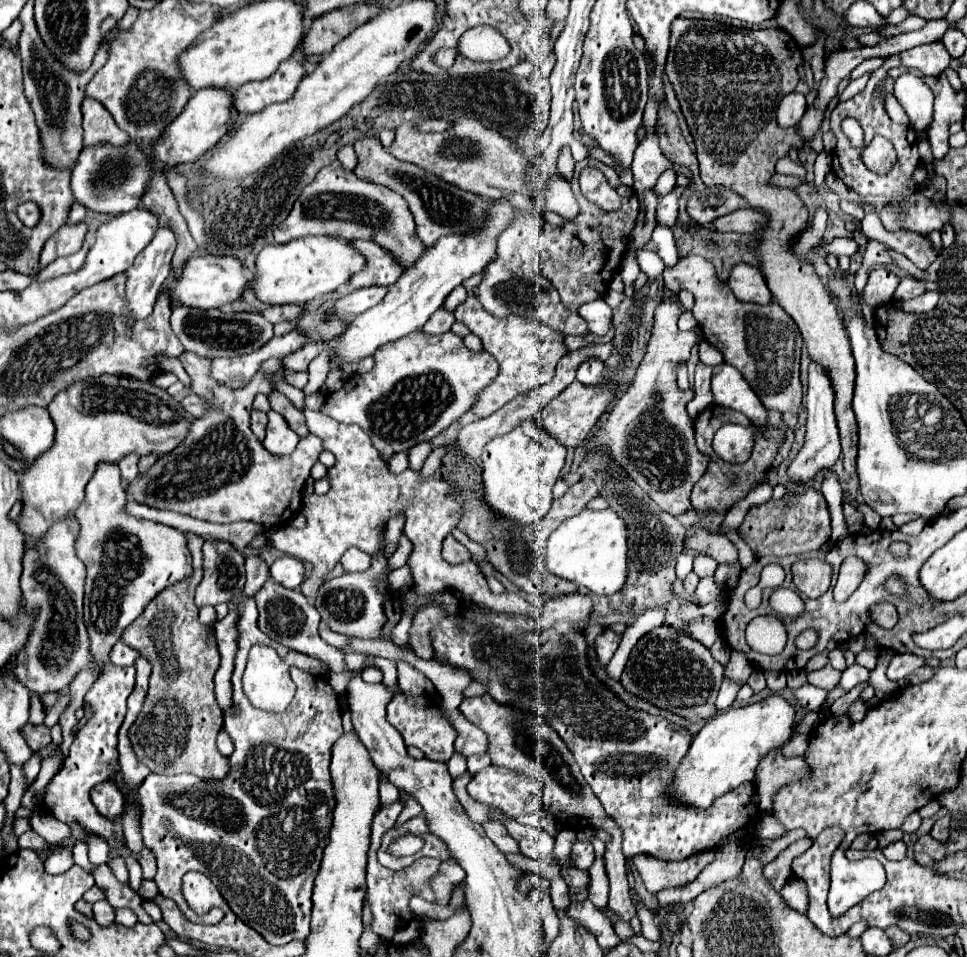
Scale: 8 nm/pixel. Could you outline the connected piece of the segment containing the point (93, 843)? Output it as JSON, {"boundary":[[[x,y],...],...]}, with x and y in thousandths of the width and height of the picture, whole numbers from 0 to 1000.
{"boundary":[[[87,874],[87,880],[91,884],[91,897],[95,903],[108,903],[112,901],[114,884],[105,874]]]}

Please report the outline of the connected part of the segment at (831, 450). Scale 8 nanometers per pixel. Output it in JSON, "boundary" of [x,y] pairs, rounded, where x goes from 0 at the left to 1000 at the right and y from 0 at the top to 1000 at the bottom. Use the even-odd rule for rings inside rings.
{"boundary":[[[838,376],[836,382],[836,408],[834,408],[834,428],[836,428],[836,441],[834,441],[834,462],[829,470],[825,472],[823,481],[817,485],[815,495],[821,504],[834,504],[838,502],[846,491],[860,489],[862,483],[869,476],[869,460],[867,460],[867,447],[865,447],[865,433],[862,433],[862,416],[865,410],[860,405],[860,395],[848,380]]]}

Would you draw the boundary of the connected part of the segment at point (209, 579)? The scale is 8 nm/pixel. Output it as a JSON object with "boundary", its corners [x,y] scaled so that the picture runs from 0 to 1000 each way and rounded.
{"boundary":[[[211,566],[211,604],[203,614],[203,633],[238,631],[250,623],[252,581],[236,566]]]}

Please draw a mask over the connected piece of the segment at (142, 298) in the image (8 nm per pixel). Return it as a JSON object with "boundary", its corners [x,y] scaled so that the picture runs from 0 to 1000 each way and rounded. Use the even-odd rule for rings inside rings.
{"boundary":[[[163,238],[159,251],[141,268],[137,280],[132,280],[132,295],[130,295],[130,324],[139,332],[151,332],[157,328],[161,309],[168,303],[170,293],[176,288],[176,272],[182,261],[182,247],[178,247],[176,238]]]}

